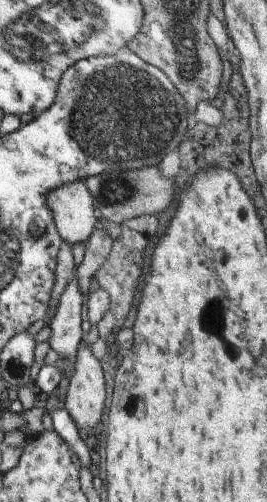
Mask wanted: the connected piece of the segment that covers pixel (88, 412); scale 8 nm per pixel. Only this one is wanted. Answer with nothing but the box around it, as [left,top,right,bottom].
[65,342,106,442]

